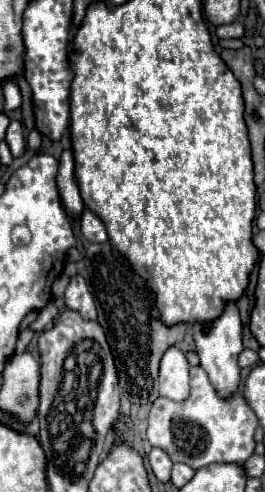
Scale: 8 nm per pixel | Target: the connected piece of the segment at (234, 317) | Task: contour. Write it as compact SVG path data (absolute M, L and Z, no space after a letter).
M227 302L225 312L217 320L211 322L209 332L203 332L203 324L193 324L193 336L195 336L201 366L207 372L217 396L223 400L229 400L237 392L239 382L241 382L241 368L237 364L237 358L245 350L241 342L241 320L239 320L237 306L233 302Z

